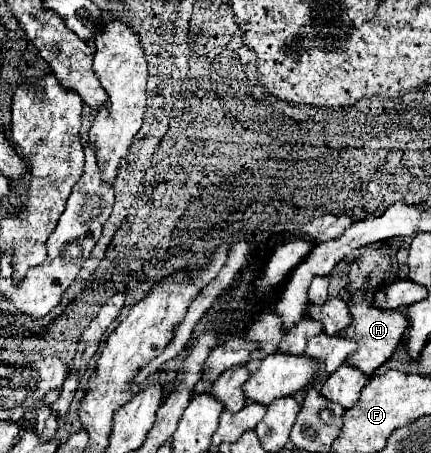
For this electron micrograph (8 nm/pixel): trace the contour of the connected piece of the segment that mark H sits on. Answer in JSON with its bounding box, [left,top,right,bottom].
[342,246,408,376]

